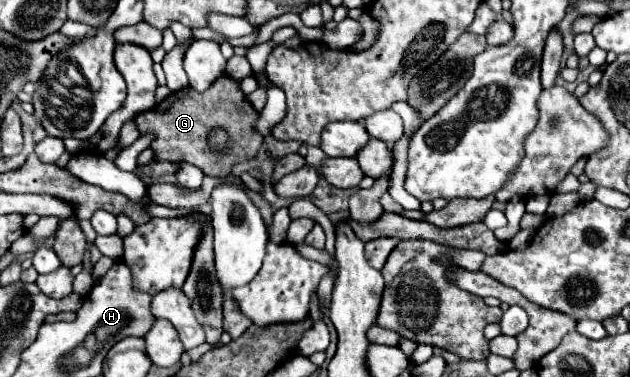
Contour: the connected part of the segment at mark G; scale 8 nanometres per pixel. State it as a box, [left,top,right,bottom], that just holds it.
[137,75,263,177]

